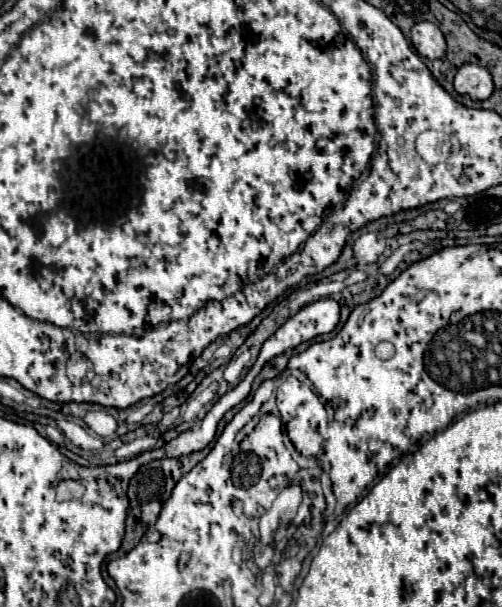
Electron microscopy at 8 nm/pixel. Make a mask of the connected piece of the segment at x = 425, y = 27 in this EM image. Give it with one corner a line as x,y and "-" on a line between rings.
420,21
410,29
410,41
414,49
428,57
428,59
440,59
446,53
446,41
438,25
430,21

